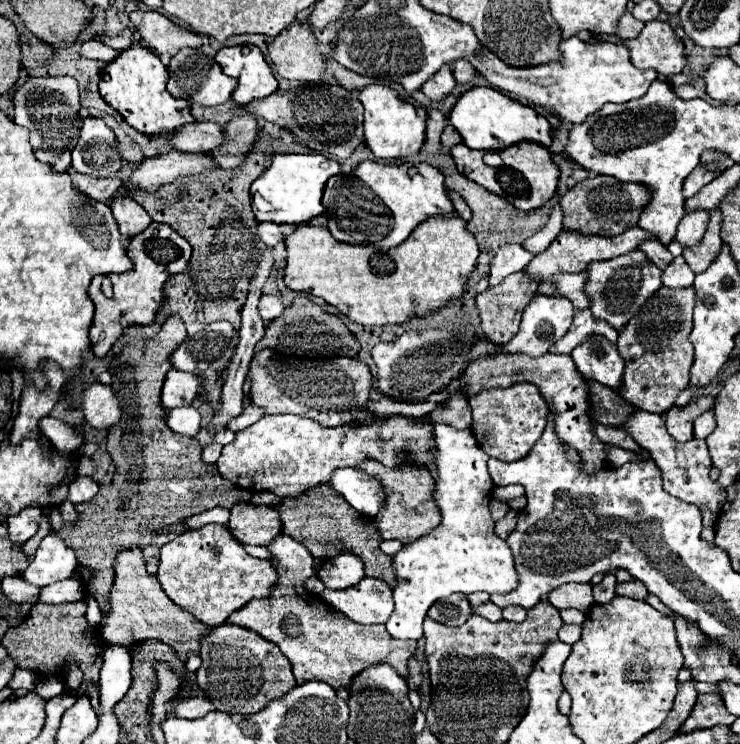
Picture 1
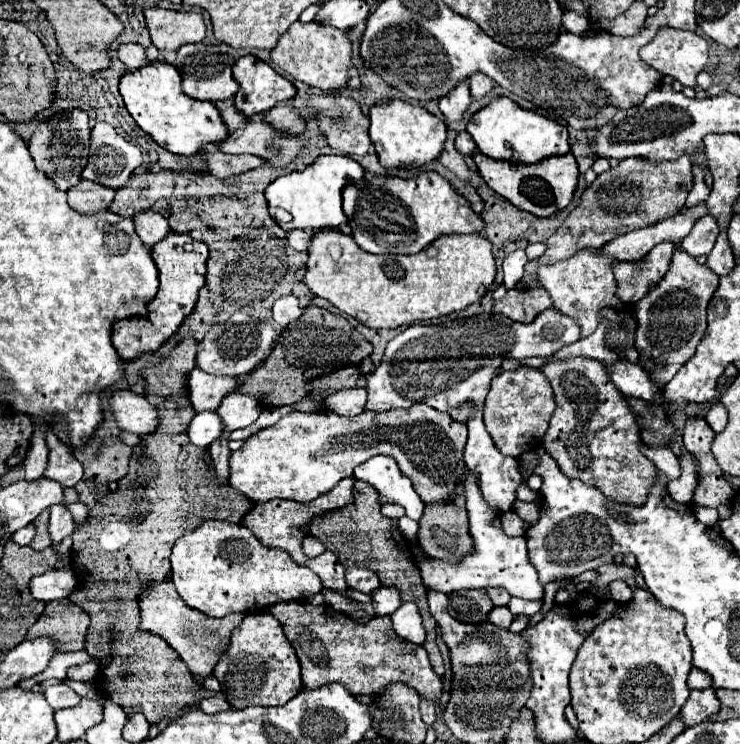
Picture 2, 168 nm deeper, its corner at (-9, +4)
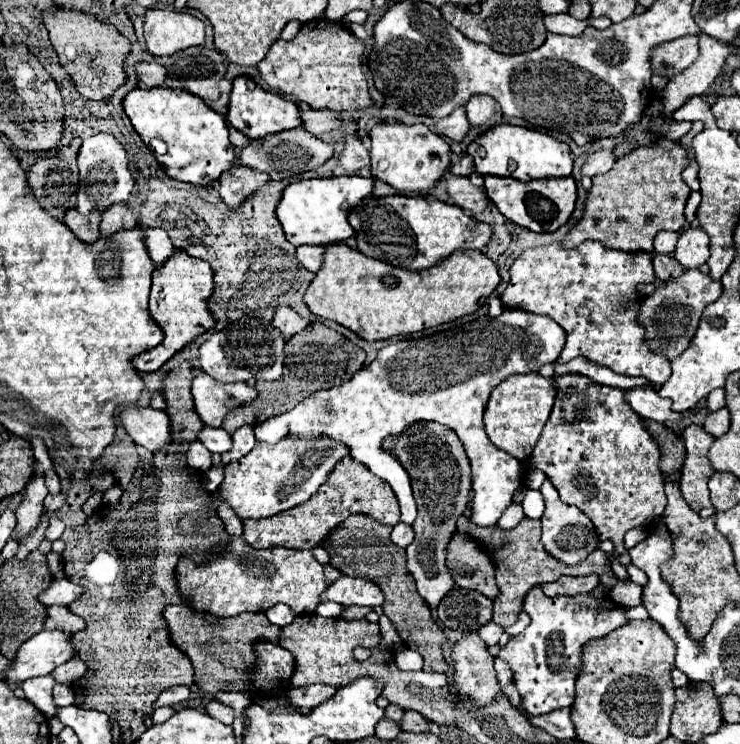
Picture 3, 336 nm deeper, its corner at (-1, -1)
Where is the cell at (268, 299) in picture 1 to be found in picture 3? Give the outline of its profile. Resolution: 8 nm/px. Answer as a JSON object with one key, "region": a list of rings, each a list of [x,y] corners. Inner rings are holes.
{"region":[[[277,307],[271,325],[273,325],[275,329],[279,329],[285,339],[289,339],[289,337],[293,337],[295,333],[303,331],[303,329],[309,325],[309,321],[301,319],[291,307]]]}

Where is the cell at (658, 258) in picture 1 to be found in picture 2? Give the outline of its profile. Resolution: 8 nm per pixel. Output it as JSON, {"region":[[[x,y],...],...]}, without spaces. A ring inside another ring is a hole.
{"region":[[[673,252],[673,262],[663,280],[645,294],[635,306],[637,332],[635,348],[639,350],[639,364],[649,372],[651,380],[665,386],[679,368],[693,358],[693,352],[707,328],[707,304],[719,286],[719,276],[707,266],[699,264],[687,252]]]}

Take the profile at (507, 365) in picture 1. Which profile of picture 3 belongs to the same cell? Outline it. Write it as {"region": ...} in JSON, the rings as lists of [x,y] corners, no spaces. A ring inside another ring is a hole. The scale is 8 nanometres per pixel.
{"region":[[[565,373],[553,377],[557,395],[547,425],[531,453],[531,463],[541,469],[559,491],[561,501],[579,507],[593,523],[601,537],[609,537],[615,543],[619,555],[627,553],[623,535],[633,527],[649,525],[651,519],[663,515],[667,497],[663,491],[663,473],[659,469],[659,447],[645,431],[641,417],[629,409],[623,401],[623,389],[597,385],[589,377],[579,373]]]}

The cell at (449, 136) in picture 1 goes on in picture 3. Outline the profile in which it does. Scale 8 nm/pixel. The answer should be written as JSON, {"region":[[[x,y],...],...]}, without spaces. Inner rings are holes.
{"region":[[[463,153],[463,155],[455,157],[453,163],[451,163],[451,171],[453,171],[455,175],[463,175],[463,177],[467,177],[469,173],[475,171],[473,157],[469,157],[469,153]]]}

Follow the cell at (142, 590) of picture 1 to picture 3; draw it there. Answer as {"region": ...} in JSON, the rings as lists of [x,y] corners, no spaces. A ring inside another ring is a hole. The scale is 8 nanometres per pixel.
{"region":[[[167,605],[163,607],[163,619],[169,627],[173,645],[189,657],[195,669],[195,685],[203,693],[217,691],[243,691],[247,689],[247,673],[253,669],[255,655],[251,641],[269,639],[277,641],[279,627],[271,625],[265,613],[241,613],[229,619],[217,619],[207,613],[197,613],[187,605]]]}

